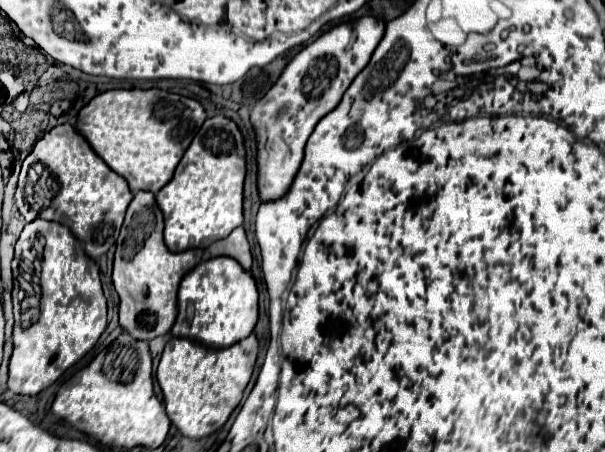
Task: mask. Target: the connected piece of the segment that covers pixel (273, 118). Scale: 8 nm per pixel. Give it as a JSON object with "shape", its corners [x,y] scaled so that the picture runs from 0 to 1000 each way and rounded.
{"shape":[[[597,38],[544,64],[524,91],[494,113],[458,184],[421,228],[415,241],[415,272],[425,290],[425,409],[431,445],[451,445],[474,427],[501,356],[501,330],[511,299],[527,263],[560,232],[570,197],[610,139],[633,69],[636,51],[620,38]]]}

